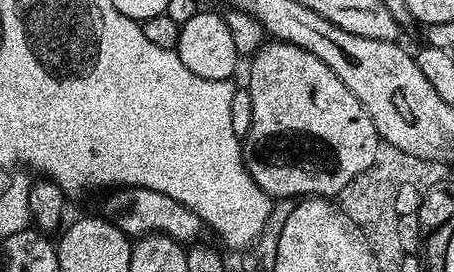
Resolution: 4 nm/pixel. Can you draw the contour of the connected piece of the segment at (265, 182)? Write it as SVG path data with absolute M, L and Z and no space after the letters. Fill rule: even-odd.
M266 42L251 60L252 126L242 146L248 174L279 200L337 198L376 159L380 137L368 110L316 54L300 46Z

